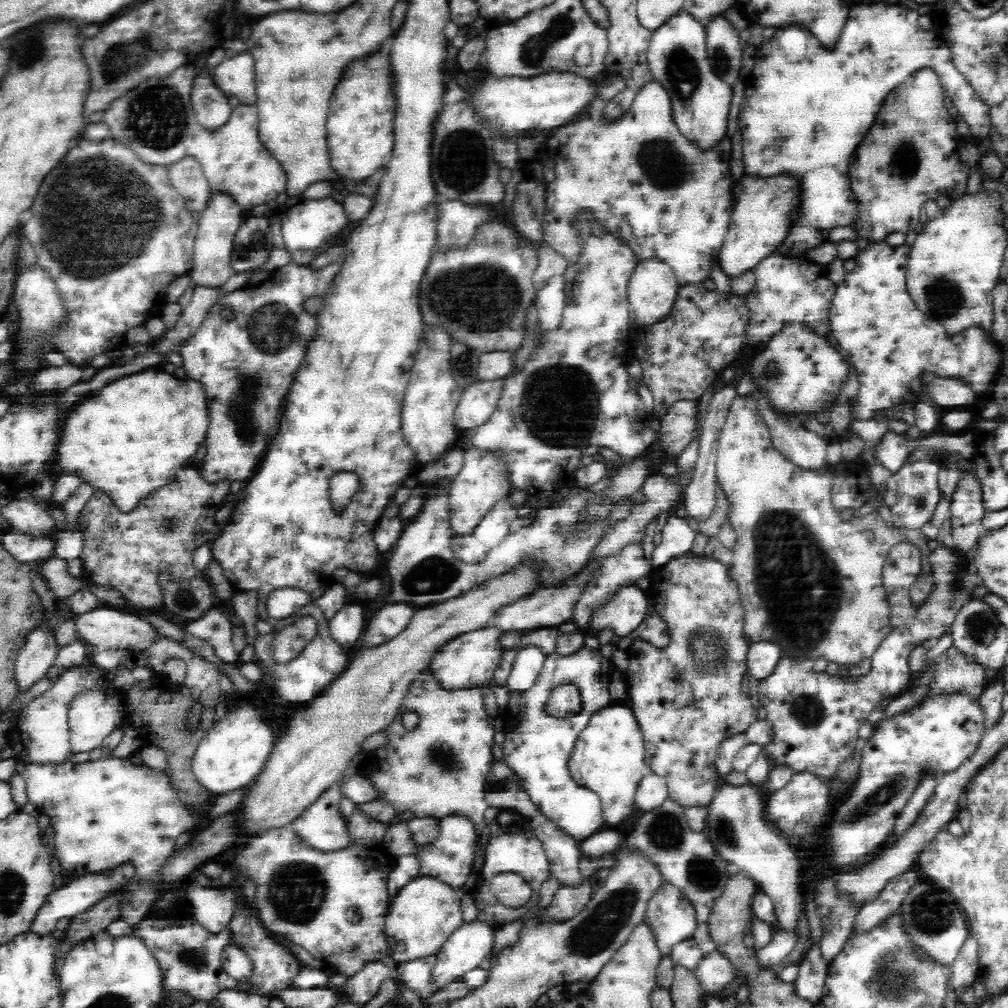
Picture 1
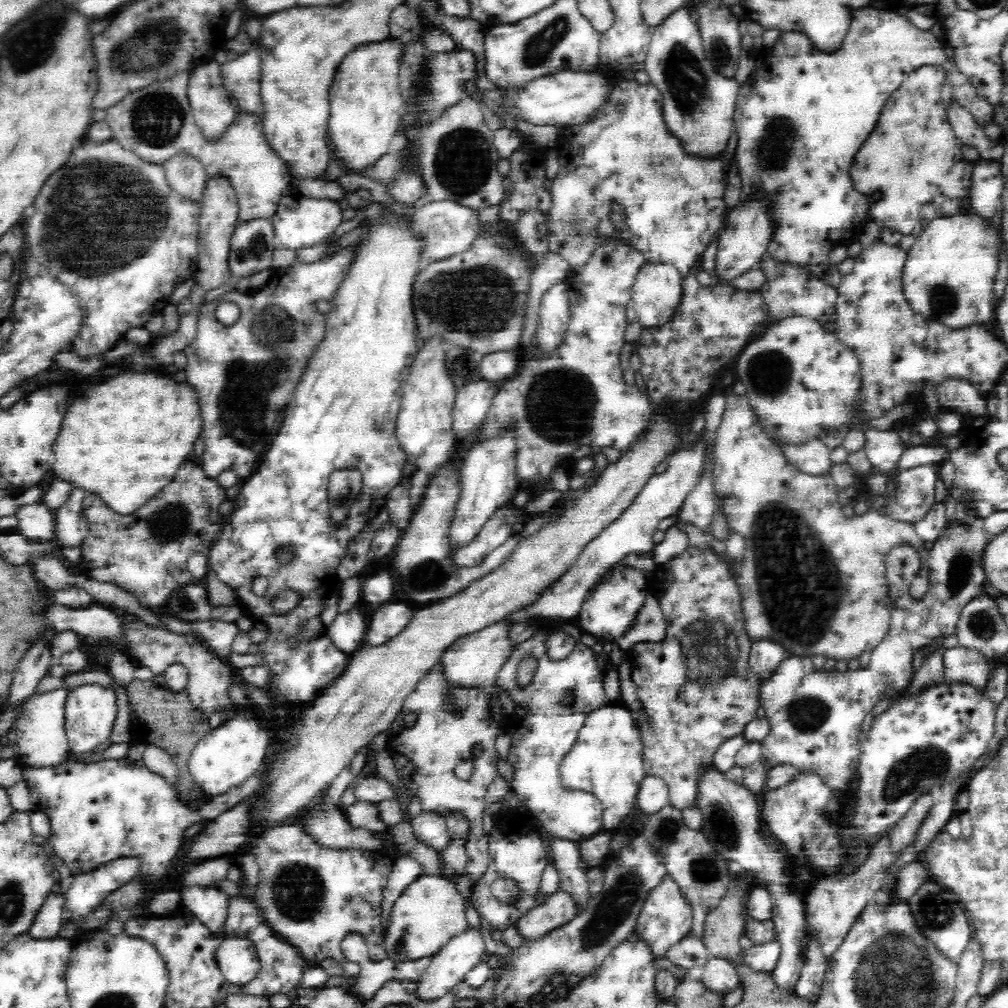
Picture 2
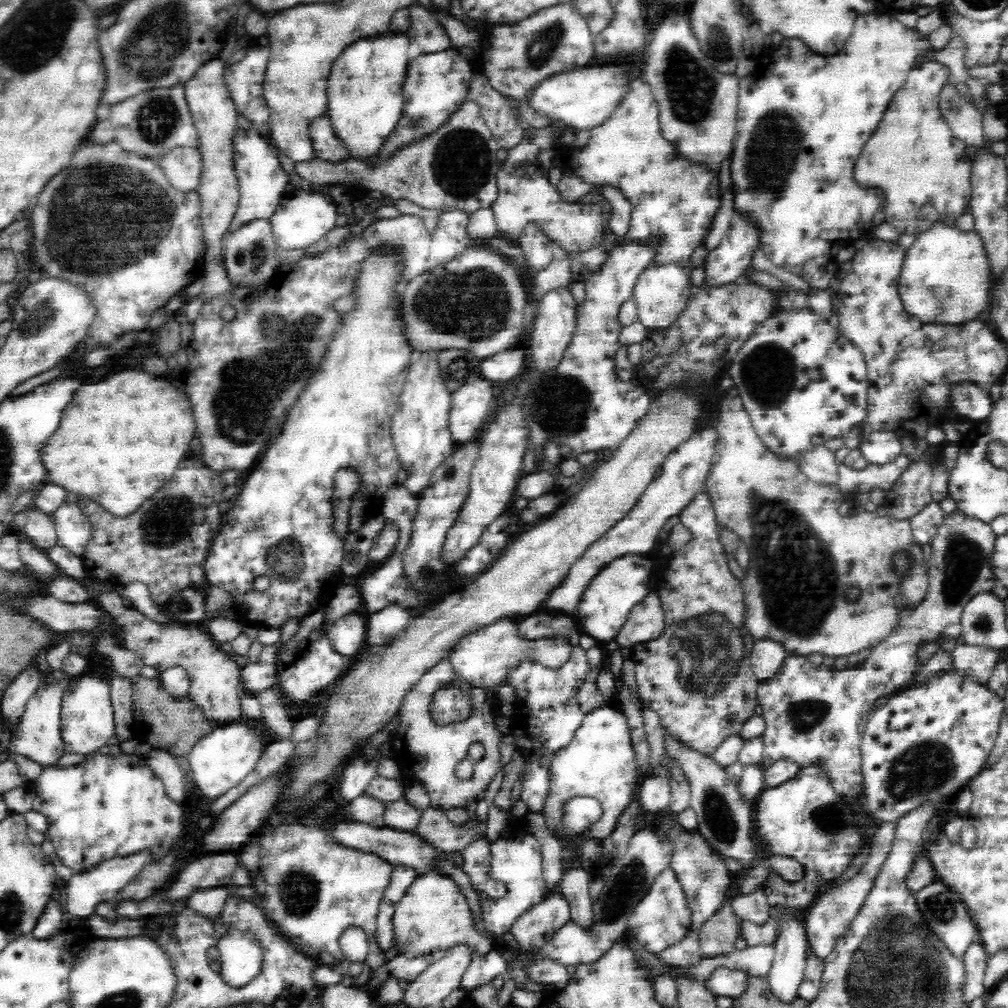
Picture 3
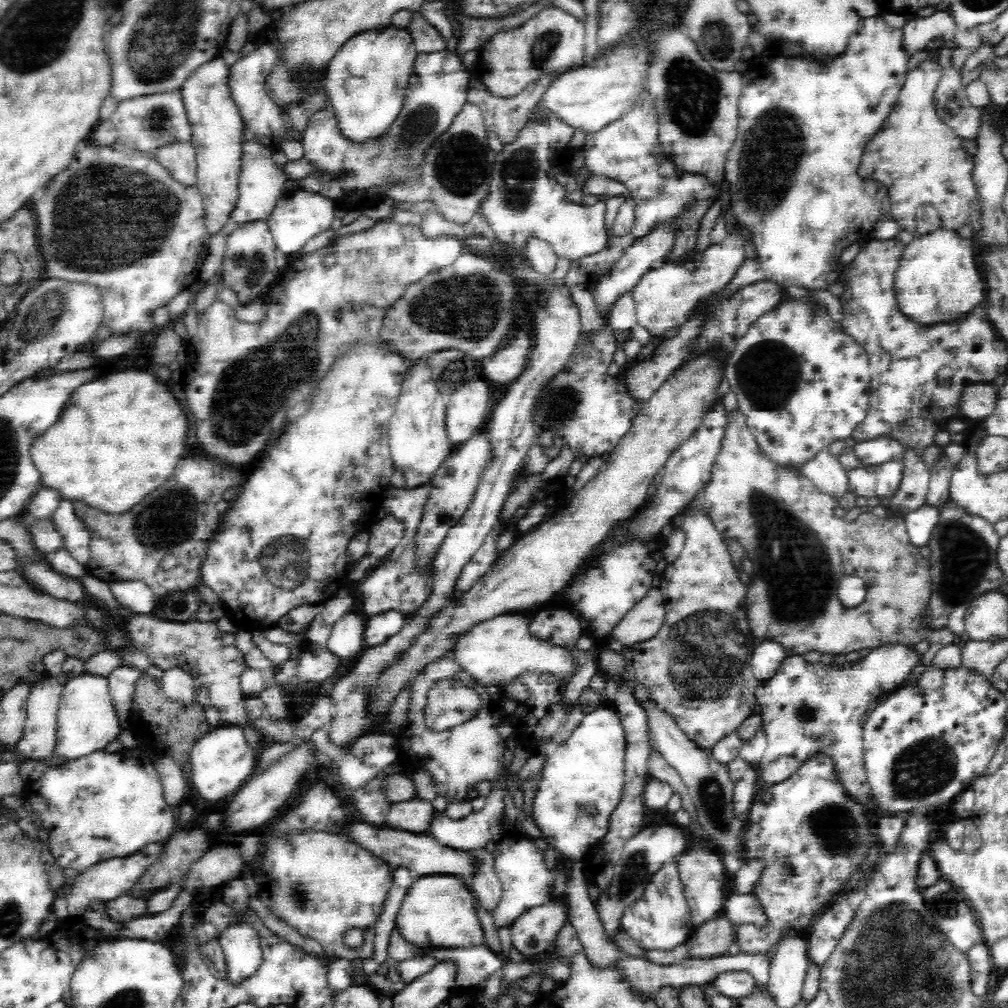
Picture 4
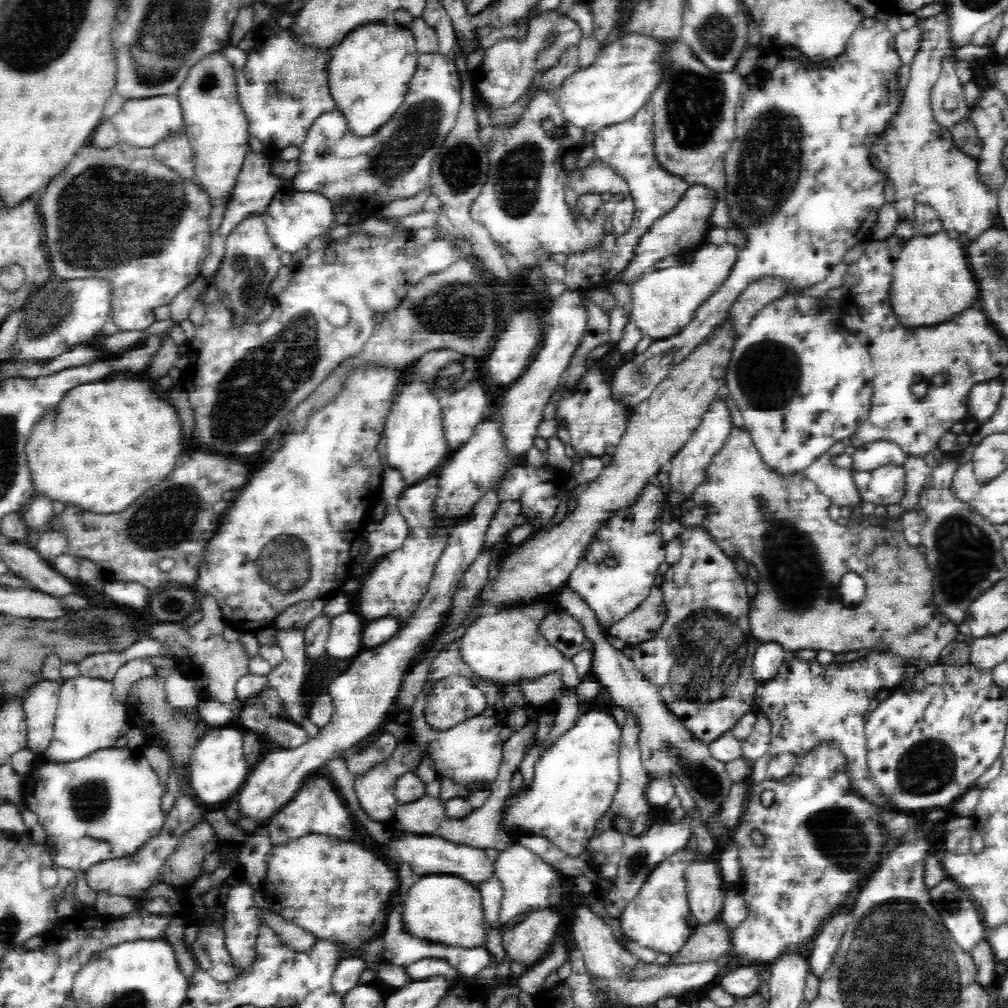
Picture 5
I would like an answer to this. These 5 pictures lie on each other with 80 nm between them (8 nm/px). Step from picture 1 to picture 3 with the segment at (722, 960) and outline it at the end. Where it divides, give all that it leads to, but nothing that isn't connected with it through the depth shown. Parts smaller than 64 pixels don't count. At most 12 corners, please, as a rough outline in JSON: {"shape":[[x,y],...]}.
{"shape":[[718,965],[704,985],[718,997],[744,992],[744,971]]}

